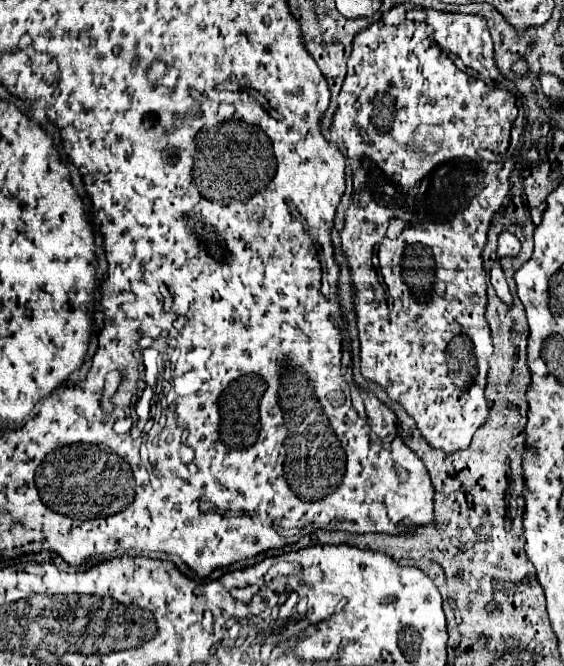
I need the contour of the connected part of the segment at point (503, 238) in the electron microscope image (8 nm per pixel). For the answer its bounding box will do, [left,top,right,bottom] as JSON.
[498,230,520,256]

